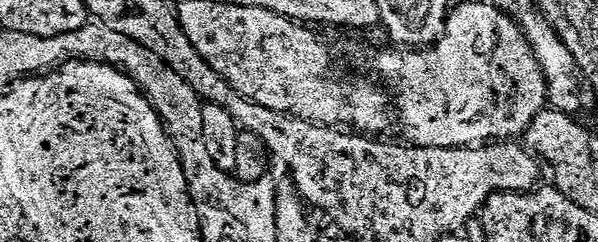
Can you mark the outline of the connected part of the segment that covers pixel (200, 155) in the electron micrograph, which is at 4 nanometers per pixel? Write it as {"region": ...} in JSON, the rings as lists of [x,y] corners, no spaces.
{"region":[[[99,22],[89,23],[79,34],[59,37],[59,44],[64,58],[79,54],[89,60],[110,64],[136,81],[140,91],[148,97],[152,107],[156,109],[156,115],[160,117],[180,153],[180,161],[184,163],[184,173],[190,185],[192,202],[196,206],[197,213],[215,213],[217,208],[212,202],[212,196],[216,196],[216,200],[220,201],[220,192],[224,192],[224,200],[240,192],[240,185],[245,181],[218,170],[214,166],[214,158],[210,158],[210,150],[206,150],[206,138],[202,134],[204,104],[200,97],[185,80],[174,74],[174,70],[170,70],[170,66],[166,66],[166,62],[162,62],[162,58],[158,58],[158,54],[150,54],[150,50],[146,50],[146,46],[138,46],[134,38],[126,38],[126,34],[118,34]]]}

